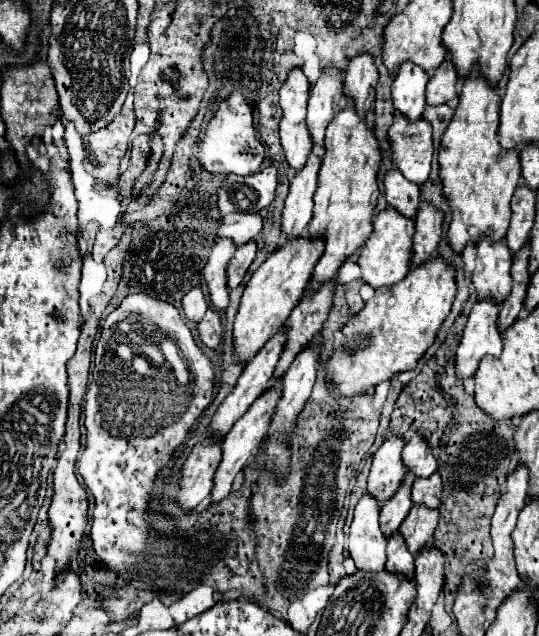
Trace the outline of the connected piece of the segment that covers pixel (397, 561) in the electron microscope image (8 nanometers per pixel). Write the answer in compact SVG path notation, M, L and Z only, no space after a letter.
M400 534L388 538L386 554L388 554L386 570L390 574L402 574L408 580L414 578L414 558L412 554L408 554L408 550L404 550L404 542L400 542Z

